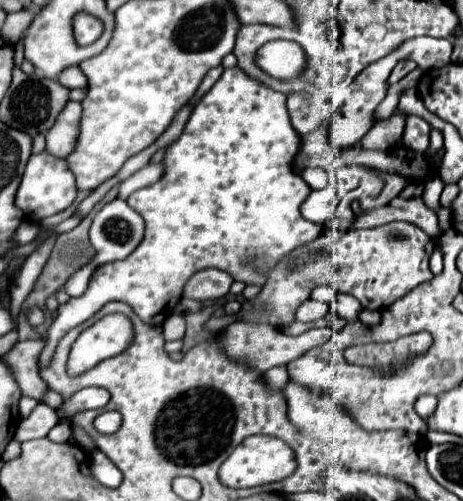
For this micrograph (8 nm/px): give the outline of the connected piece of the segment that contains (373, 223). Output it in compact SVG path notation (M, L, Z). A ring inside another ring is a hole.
M395 197L387 205L377 207L377 209L357 209L357 221L353 223L355 229L359 227L377 227L389 221L409 221L423 229L429 237L435 237L435 213L425 207L421 197L413 199L401 199Z

